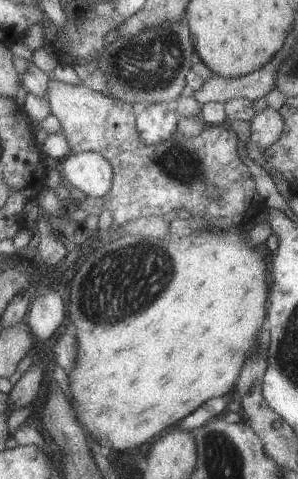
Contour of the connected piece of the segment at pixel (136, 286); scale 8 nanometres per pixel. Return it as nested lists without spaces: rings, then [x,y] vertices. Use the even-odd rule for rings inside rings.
[[[198,230],[198,232],[192,232],[190,236],[170,240],[125,234],[101,244],[97,249],[90,250],[81,259],[78,272],[70,282],[70,296],[68,296],[68,318],[75,327],[77,339],[76,363],[68,373],[68,382],[73,397],[72,408],[78,423],[83,428],[84,435],[86,434],[86,442],[95,439],[98,443],[98,439],[104,438],[110,442],[111,448],[115,451],[136,448],[145,443],[150,444],[152,440],[162,436],[209,399],[233,395],[234,383],[238,379],[242,366],[247,362],[247,357],[259,348],[258,337],[266,318],[266,302],[269,299],[266,278],[268,279],[270,274],[266,260],[256,248],[246,244],[244,233],[237,234],[235,231],[230,231],[226,234],[216,234],[209,230]]]

